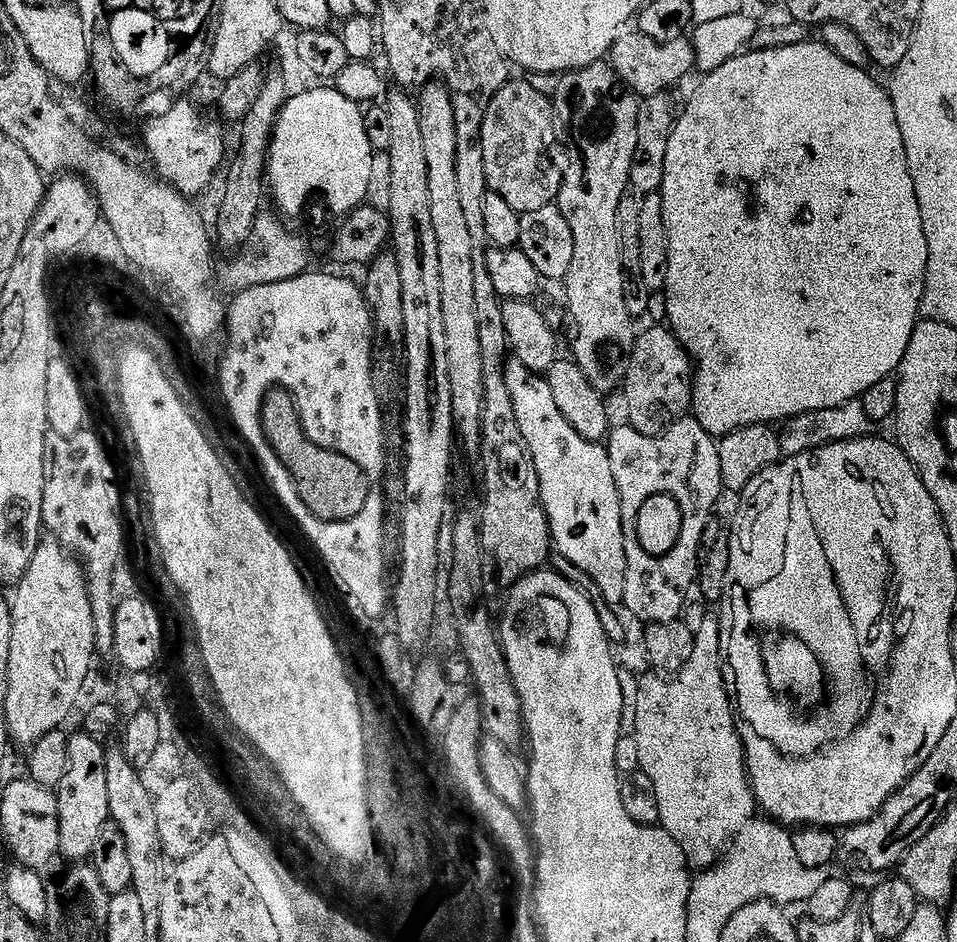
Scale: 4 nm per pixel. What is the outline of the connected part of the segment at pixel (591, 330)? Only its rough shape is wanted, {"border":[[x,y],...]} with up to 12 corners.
{"border":[[611,63],[559,77],[556,119],[580,176],[558,207],[574,233],[562,282],[571,359],[609,394],[628,380],[616,225],[640,100]]}

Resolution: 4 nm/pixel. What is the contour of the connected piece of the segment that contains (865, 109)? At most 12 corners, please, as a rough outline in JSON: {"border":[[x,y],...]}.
{"border":[[703,77],[662,299],[713,438],[889,379],[929,262],[885,85]]}

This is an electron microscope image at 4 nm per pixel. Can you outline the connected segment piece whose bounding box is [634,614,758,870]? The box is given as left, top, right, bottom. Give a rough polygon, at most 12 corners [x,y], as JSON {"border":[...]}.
{"border":[[720,617],[663,684],[636,756],[659,827],[707,870],[758,812]]}

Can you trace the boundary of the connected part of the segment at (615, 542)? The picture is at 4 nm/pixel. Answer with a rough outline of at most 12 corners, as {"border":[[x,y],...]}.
{"border":[[543,375],[504,377],[555,551],[623,605],[626,542],[607,447]]}

